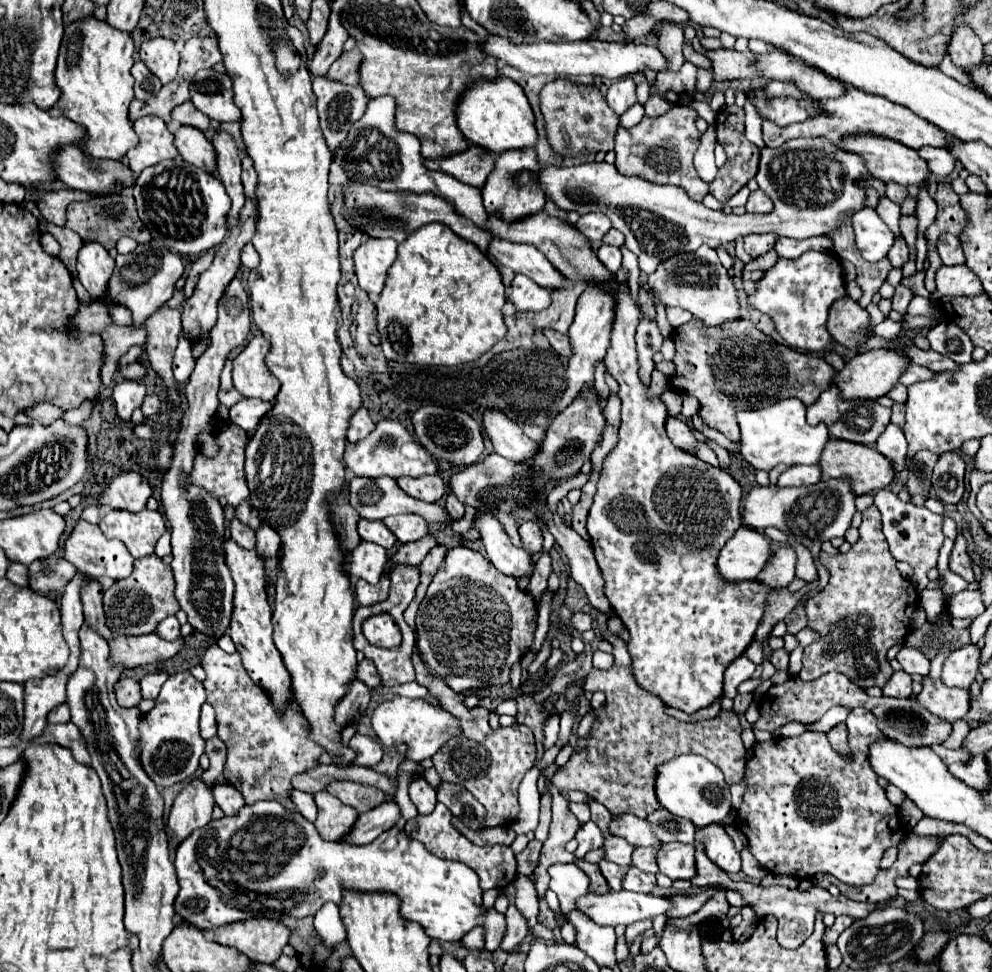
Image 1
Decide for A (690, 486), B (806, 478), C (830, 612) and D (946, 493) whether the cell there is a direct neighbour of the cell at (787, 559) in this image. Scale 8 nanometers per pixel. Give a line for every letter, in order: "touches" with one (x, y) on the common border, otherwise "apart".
A: touches (765, 583)
B: apart
C: apart
D: apart

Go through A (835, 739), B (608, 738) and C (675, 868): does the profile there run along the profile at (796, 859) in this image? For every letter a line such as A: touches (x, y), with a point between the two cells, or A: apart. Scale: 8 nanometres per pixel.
A: touches (847, 743)
B: touches (745, 770)
C: apart

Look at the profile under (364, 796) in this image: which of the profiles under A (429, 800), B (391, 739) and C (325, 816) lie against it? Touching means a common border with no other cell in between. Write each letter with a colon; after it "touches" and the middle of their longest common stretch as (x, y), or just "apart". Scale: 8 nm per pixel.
A: apart
B: apart
C: touches (342, 801)

